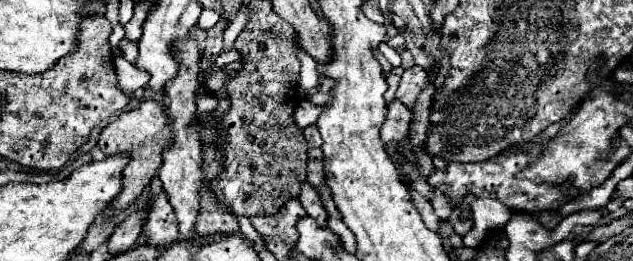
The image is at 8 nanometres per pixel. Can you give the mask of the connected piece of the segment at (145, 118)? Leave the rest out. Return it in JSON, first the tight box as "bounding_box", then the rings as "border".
{"bounding_box":[98,99,172,213],"border":[[[146,99],[142,101],[136,109],[122,113],[120,117],[116,117],[114,121],[110,121],[104,131],[100,133],[100,141],[98,147],[106,153],[106,155],[116,155],[116,153],[130,153],[132,159],[124,169],[124,187],[122,193],[114,199],[114,203],[108,207],[114,213],[126,209],[136,197],[140,197],[140,193],[144,191],[144,187],[152,181],[152,177],[156,175],[156,171],[162,165],[162,153],[166,151],[166,147],[172,143],[172,129],[168,127],[168,109],[162,107],[156,99]]]}

